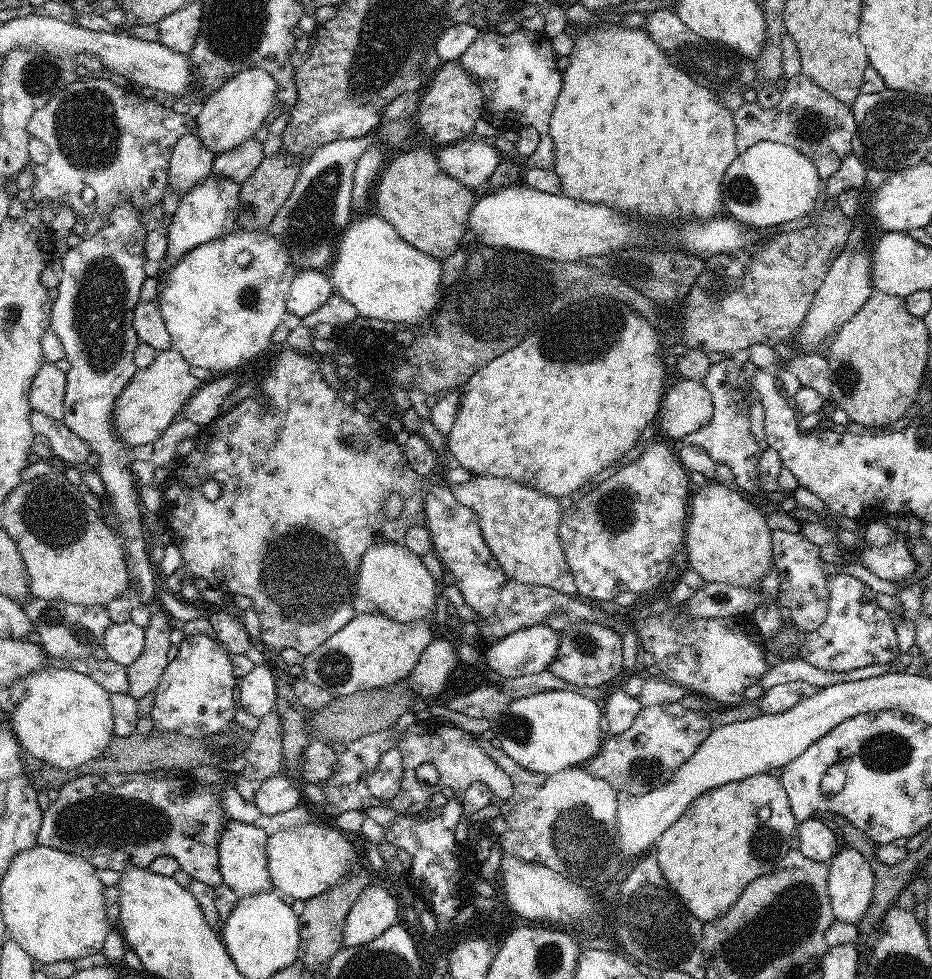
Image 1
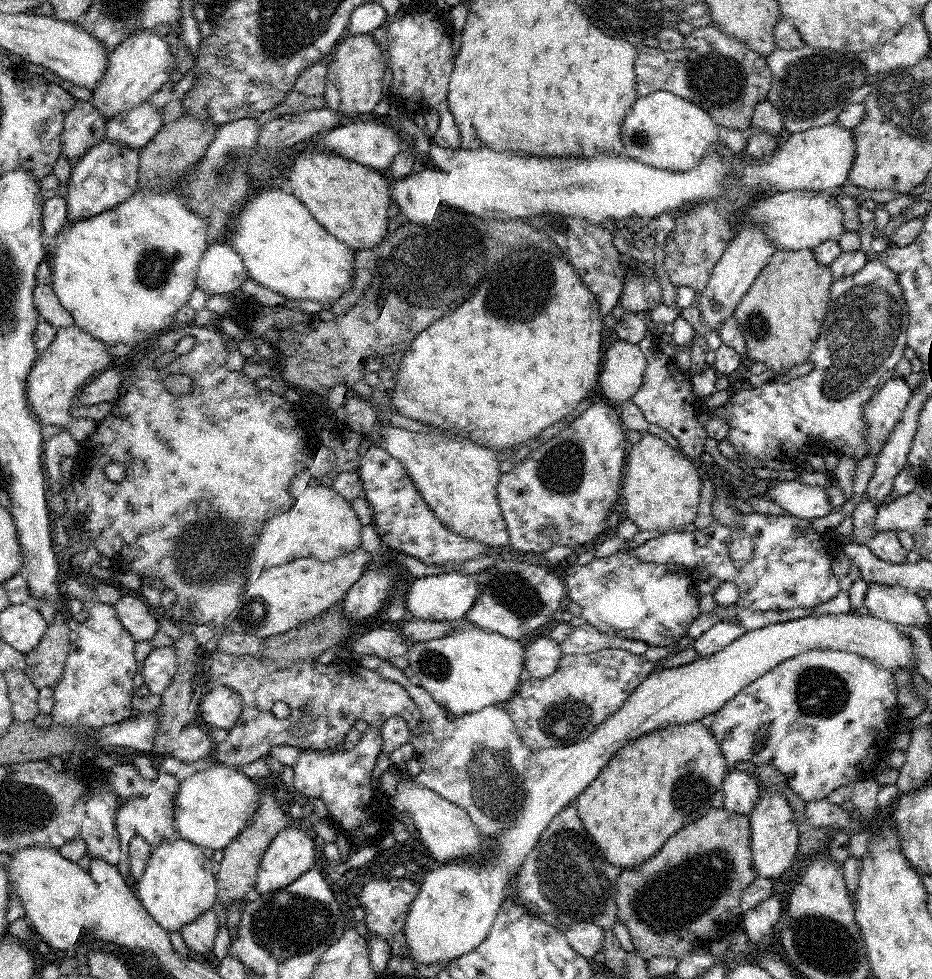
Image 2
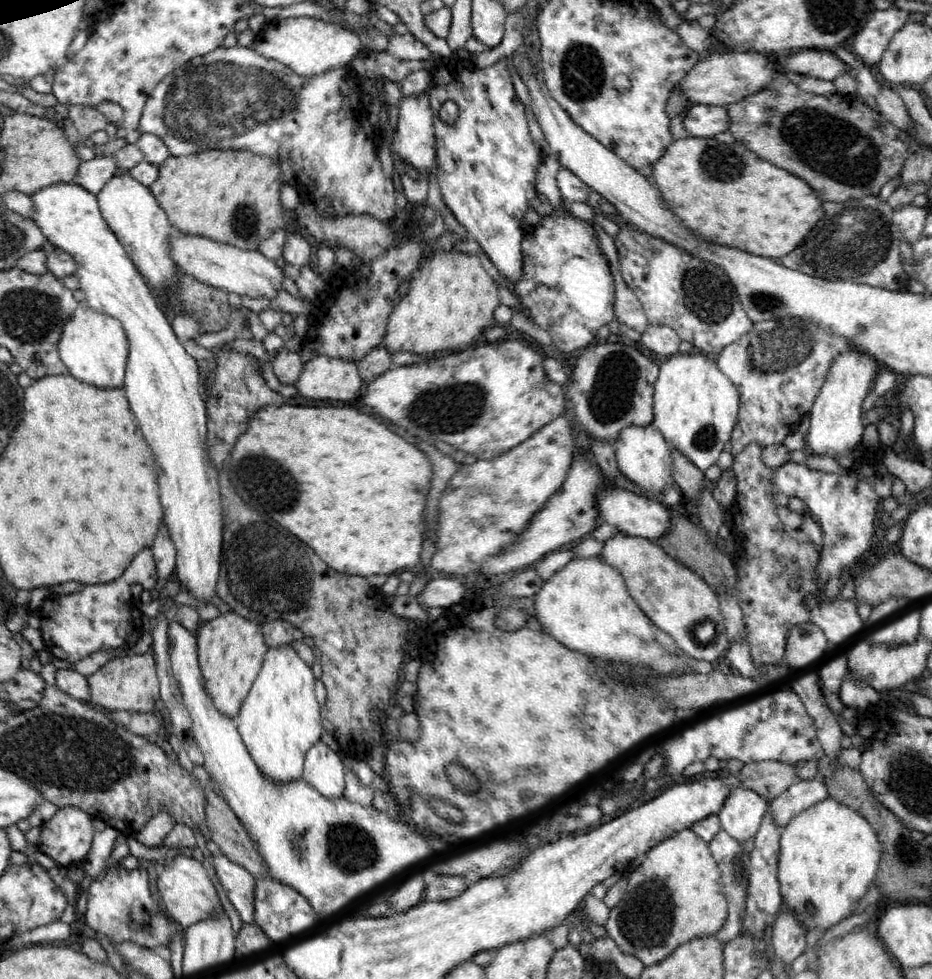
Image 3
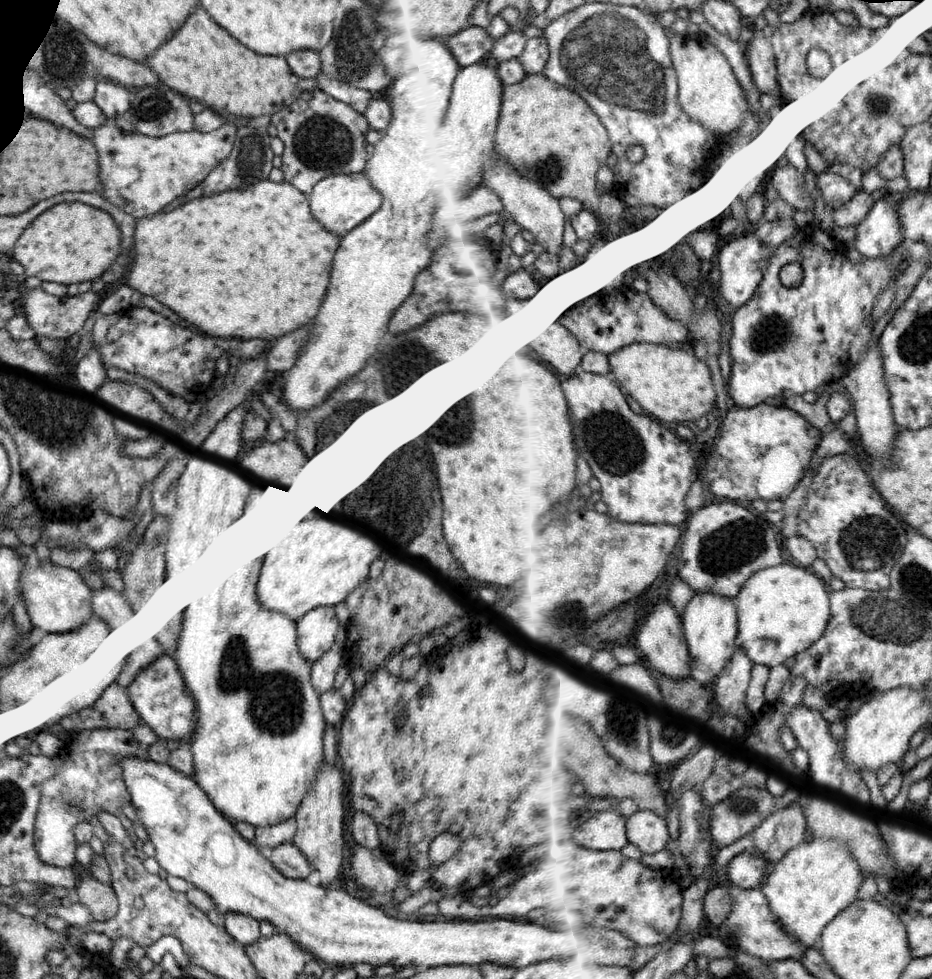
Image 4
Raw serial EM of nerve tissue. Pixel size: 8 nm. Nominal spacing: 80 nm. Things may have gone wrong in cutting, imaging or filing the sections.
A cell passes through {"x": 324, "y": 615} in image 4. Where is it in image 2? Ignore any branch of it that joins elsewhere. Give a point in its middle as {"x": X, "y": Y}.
{"x": 225, "y": 271}

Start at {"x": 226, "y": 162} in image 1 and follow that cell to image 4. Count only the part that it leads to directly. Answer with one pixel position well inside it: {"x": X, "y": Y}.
{"x": 109, "y": 604}

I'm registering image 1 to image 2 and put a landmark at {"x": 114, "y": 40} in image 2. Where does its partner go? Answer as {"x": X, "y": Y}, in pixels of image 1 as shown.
{"x": 223, "y": 65}

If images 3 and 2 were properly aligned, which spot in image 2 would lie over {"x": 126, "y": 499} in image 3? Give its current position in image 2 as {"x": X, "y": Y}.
{"x": 517, "y": 108}

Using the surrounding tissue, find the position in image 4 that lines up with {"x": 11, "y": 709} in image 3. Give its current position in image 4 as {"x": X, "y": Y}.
{"x": 27, "y": 358}

